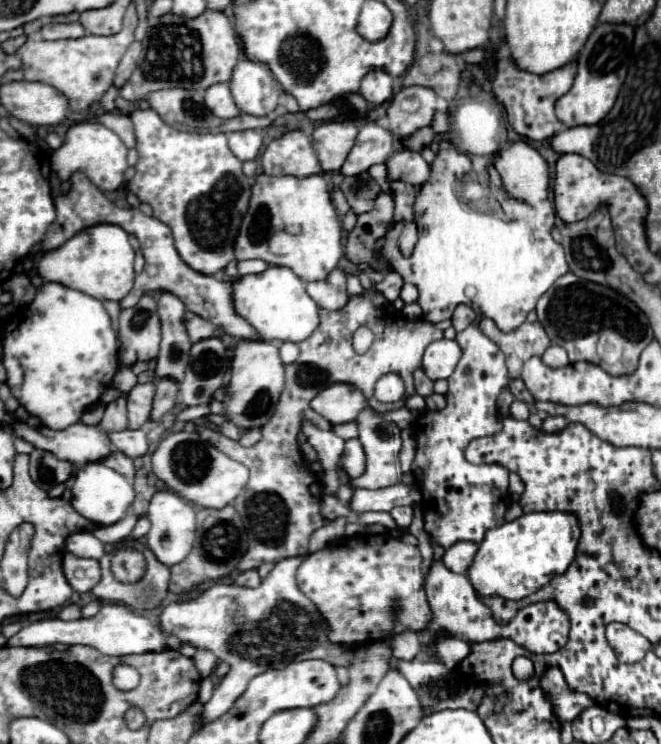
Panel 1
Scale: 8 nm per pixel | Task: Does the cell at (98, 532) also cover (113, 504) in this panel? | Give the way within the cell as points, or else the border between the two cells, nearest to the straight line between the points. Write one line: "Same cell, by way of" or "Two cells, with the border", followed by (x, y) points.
Two cells, with the border (95, 526), (114, 525), (114, 523), (119, 523), (120, 519), (123, 519), (127, 514)

